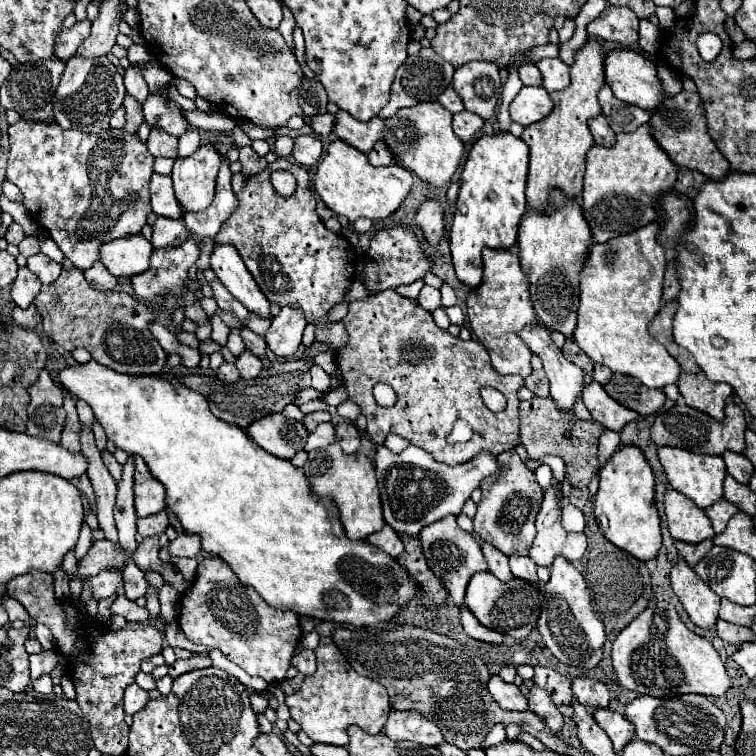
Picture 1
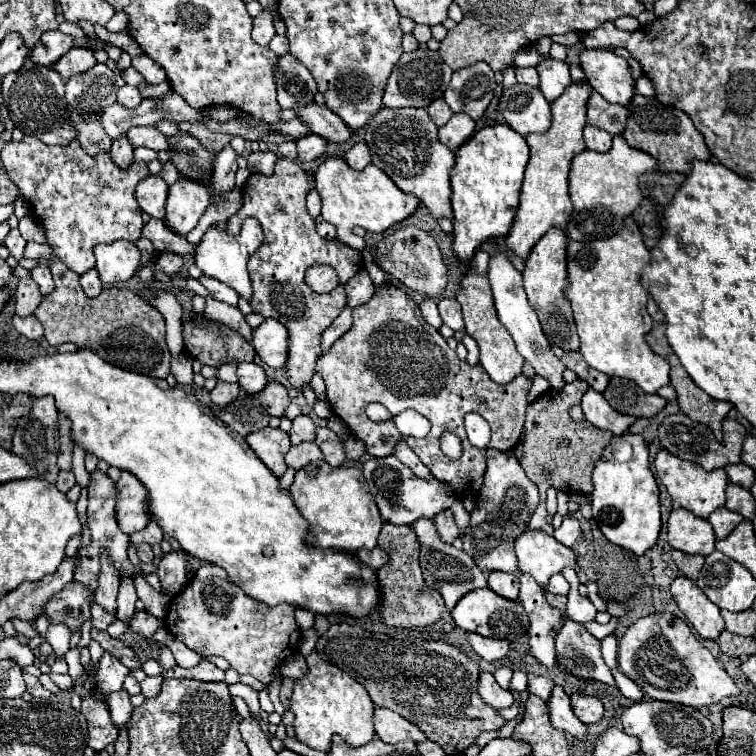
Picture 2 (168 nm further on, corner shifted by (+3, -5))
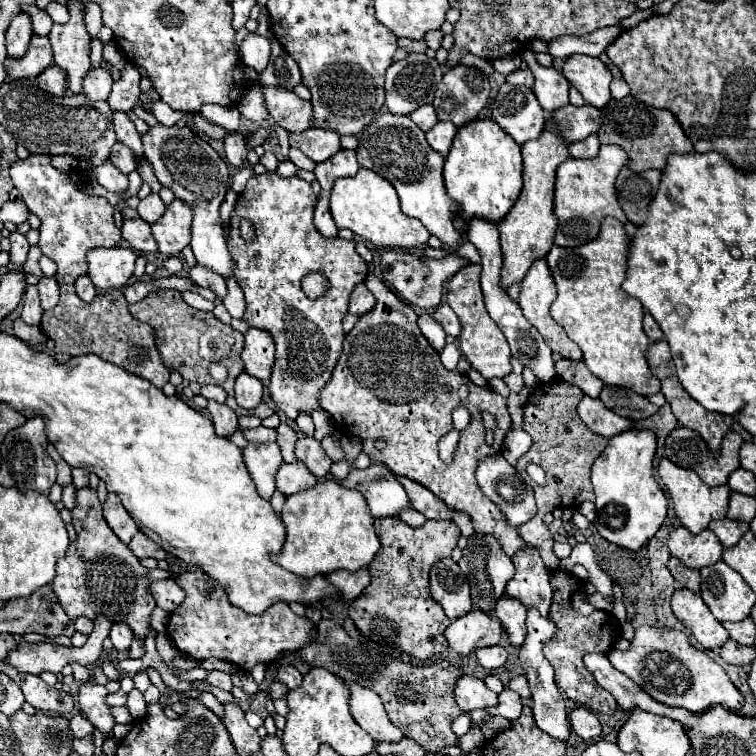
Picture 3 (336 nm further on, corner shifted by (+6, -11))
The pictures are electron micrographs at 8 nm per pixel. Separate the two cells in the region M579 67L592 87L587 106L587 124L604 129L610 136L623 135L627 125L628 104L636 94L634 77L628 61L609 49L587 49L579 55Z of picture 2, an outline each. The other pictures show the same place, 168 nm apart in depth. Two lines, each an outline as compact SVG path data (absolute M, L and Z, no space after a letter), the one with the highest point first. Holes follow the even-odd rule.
M587 49L579 55L579 67L592 90L609 103L628 106L636 94L628 61L609 49Z
M592 90L588 99L587 124L604 129L610 136L623 135L629 117L628 106L609 103Z

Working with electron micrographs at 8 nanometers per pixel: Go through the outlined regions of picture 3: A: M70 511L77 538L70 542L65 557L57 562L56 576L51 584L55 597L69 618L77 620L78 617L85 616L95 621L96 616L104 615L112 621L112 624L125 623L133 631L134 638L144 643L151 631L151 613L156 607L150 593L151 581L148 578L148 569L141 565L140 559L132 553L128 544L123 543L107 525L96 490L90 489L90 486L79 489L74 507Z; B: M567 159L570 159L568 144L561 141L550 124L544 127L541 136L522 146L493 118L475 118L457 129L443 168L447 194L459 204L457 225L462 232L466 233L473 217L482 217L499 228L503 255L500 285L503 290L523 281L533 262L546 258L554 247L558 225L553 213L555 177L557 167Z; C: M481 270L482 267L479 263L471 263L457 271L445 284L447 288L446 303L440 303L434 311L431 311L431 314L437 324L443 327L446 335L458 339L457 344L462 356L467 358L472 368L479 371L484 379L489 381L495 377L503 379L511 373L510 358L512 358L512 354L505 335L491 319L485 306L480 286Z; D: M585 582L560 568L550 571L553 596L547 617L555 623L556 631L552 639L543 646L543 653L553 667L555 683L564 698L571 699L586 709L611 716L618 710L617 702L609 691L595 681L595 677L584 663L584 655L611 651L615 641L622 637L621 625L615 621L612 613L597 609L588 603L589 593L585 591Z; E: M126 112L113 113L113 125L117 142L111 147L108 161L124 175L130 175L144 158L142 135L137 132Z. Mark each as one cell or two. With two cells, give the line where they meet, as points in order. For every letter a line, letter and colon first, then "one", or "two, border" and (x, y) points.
A: one
B: two, border (521, 146), (522, 184), (520, 192), (510, 209), (495, 223)
C: two, border (446, 302), (456, 314), (460, 324), (458, 338)
D: one
E: two, border (117, 142), (125, 145), (132, 152), (137, 164)

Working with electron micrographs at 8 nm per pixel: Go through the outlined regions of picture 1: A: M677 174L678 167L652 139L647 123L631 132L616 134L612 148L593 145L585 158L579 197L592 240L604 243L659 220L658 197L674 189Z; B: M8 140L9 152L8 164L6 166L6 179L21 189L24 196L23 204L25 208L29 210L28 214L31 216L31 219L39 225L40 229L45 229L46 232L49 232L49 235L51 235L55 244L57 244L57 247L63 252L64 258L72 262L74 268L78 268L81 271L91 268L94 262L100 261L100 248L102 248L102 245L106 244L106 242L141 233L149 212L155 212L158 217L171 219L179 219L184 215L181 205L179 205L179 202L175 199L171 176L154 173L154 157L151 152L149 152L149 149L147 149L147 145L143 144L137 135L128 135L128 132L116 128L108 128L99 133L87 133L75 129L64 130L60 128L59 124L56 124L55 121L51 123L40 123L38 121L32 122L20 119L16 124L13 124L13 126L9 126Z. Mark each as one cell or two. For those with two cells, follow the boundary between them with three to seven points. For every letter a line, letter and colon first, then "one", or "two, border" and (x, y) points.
A: one
B: two, border (154, 173), (149, 179), (151, 210)

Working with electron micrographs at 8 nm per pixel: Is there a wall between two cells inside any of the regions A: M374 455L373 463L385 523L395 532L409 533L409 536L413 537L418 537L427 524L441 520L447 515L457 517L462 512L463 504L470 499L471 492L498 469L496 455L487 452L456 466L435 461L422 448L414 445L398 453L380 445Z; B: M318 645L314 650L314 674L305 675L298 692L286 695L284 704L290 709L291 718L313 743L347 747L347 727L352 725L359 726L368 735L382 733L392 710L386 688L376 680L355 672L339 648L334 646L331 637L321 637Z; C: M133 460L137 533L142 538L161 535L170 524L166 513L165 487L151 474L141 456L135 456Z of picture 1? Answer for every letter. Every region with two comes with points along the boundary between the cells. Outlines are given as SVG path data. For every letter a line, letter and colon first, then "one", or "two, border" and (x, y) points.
A: one
B: one
C: two, border (165, 511), (159, 510), (150, 515), (138, 517)

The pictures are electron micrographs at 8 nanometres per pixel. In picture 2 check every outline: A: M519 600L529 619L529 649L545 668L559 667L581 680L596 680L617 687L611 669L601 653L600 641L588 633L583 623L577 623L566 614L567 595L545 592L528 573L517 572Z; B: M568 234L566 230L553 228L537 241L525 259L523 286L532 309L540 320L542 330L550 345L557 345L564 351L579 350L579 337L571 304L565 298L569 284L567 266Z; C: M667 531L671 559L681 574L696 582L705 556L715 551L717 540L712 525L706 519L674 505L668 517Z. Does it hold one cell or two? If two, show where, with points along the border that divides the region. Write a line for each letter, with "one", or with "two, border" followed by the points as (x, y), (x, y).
A: two, border (545, 592), (546, 601), (562, 615), (562, 623), (553, 637), (557, 666)
B: one
C: two, border (671, 550), (676, 549), (688, 554), (699, 553), (705, 555)

